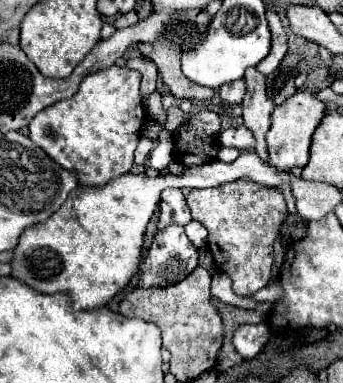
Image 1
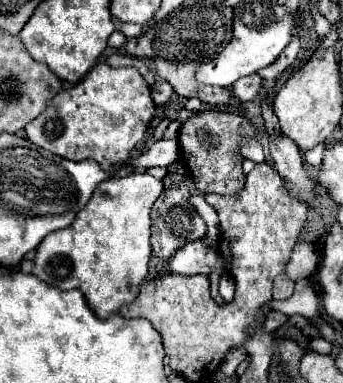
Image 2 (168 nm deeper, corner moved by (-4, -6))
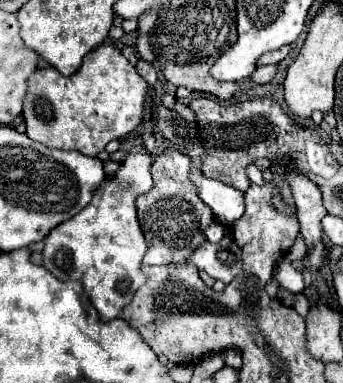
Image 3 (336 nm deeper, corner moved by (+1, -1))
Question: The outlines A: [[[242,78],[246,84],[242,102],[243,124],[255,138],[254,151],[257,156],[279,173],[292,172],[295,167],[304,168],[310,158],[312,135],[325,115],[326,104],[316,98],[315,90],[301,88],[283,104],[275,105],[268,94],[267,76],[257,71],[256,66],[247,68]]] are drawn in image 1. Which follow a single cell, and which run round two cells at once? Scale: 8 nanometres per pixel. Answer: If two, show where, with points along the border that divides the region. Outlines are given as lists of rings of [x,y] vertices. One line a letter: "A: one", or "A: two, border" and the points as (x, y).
A: two, border (276, 105), (270, 114), (270, 125), (265, 133), (267, 160)

